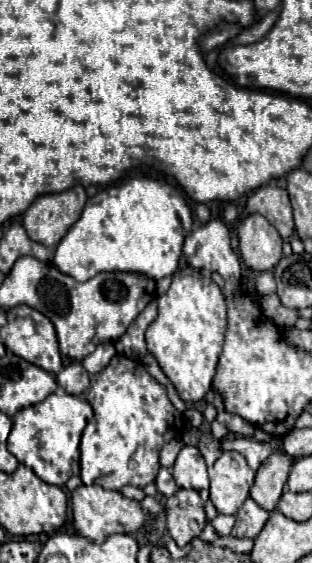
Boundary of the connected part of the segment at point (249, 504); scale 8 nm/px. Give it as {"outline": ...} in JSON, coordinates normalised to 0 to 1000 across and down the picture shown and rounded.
{"outline":[[[795,885],[776,902],[756,909],[756,931],[744,938],[744,952],[763,956],[821,956],[859,924],[859,909],[846,909],[808,885]]]}

